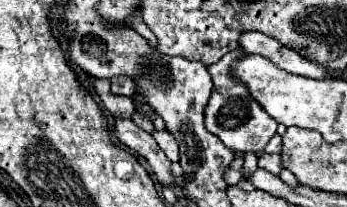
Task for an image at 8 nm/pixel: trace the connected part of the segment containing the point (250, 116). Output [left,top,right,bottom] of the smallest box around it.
[204,49,278,153]

